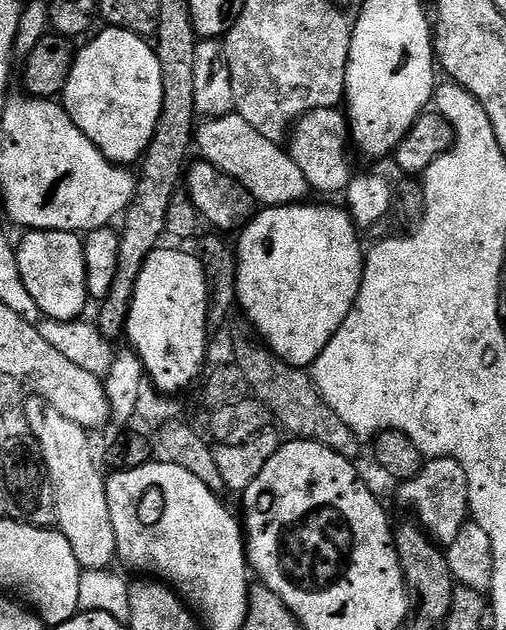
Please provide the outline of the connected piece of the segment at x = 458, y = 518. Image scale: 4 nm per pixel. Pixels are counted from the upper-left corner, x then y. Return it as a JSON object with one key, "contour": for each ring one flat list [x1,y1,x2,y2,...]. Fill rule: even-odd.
{"contour":[[433,458,425,461,413,479,399,483,400,502,412,509,411,517,422,527,425,534,441,548,454,544,458,532,470,520,468,509,468,481,466,471,453,458]]}

